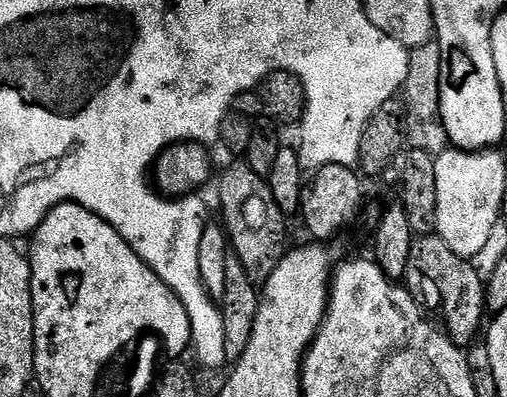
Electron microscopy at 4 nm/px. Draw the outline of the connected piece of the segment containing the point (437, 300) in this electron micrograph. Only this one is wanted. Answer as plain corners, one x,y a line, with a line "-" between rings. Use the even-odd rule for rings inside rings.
431,232
428,238
423,238
420,242
418,239
412,245
405,285
410,290
411,295
414,296
415,301
423,307
424,311
442,327
458,346
461,348
470,347
478,339
475,338
478,334
480,337
485,326
483,314
488,313
485,280
475,271
474,261
457,256
457,252
453,252
453,248
449,248
449,244
445,244
445,240
441,240
438,233

